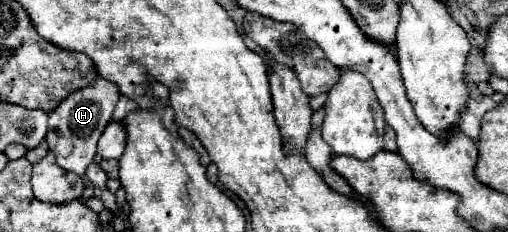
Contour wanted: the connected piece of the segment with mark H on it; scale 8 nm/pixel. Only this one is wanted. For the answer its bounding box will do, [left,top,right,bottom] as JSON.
[46,78,120,176]

